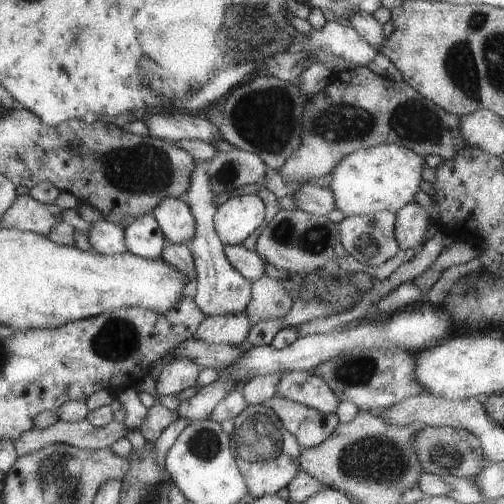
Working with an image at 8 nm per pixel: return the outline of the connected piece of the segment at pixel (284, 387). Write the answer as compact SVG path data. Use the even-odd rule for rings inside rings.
M282 371L276 395L323 413L335 413L341 400L332 388L308 371Z

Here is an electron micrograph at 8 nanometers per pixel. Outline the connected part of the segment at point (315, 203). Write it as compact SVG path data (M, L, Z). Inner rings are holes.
M304 183L292 194L296 209L300 209L318 216L326 217L328 212L336 209L334 192L326 186Z

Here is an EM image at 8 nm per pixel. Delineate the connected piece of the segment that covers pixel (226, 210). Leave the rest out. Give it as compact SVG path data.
M230 195L218 206L213 216L216 232L224 246L242 245L242 242L260 227L266 216L266 207L259 195Z

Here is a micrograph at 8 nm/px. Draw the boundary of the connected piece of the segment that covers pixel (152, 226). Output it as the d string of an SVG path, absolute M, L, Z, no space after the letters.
M151 212L131 220L126 232L132 254L150 260L161 258L168 240Z

